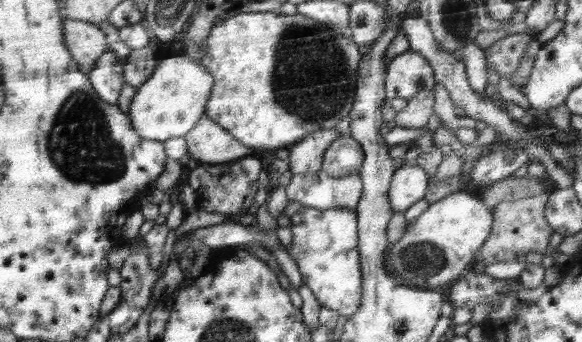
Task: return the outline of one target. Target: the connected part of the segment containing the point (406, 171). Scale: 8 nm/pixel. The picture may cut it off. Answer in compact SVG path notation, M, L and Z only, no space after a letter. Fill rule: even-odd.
M403 164L393 176L392 191L389 196L392 199L393 212L409 210L417 201L425 198L431 182L423 168L417 164Z

